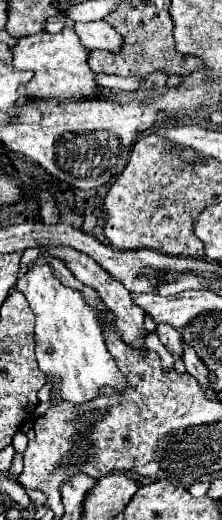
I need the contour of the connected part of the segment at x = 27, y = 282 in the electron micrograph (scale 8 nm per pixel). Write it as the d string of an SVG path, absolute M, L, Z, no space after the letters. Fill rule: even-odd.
M31 265L23 277L17 279L17 291L25 295L35 313L35 355L39 369L47 375L51 383L61 381L61 399L71 403L85 403L97 395L99 387L113 387L121 391L125 387L125 377L119 373L111 353L105 349L101 327L97 323L97 309L77 293L77 289L69 289L59 285L57 277L49 265Z

